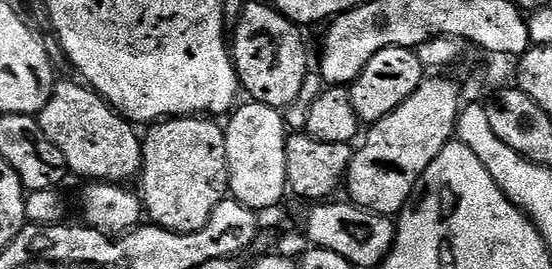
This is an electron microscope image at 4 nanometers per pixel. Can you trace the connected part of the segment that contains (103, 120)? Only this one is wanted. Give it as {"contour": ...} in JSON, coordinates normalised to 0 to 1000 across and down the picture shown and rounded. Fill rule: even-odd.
{"contour":[[[109,294],[100,316],[96,349],[89,364],[85,390],[67,424],[67,442],[74,483],[118,572],[118,602],[130,643],[143,654],[158,654],[165,677],[192,677],[197,684],[228,688],[230,669],[237,669],[254,651],[259,632],[259,524],[246,465],[217,431],[178,342],[167,335],[156,309],[141,305],[134,312],[129,297]]]}

